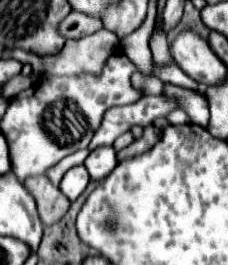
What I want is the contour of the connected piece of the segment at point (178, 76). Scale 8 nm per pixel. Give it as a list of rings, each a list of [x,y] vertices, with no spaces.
[[[172,62],[170,66],[164,66],[164,68],[158,68],[158,66],[154,64],[154,76],[162,78],[162,80],[168,82],[168,84],[180,86],[180,88],[190,88],[190,90],[198,88],[198,84],[196,84],[190,76],[186,76],[174,62]]]

